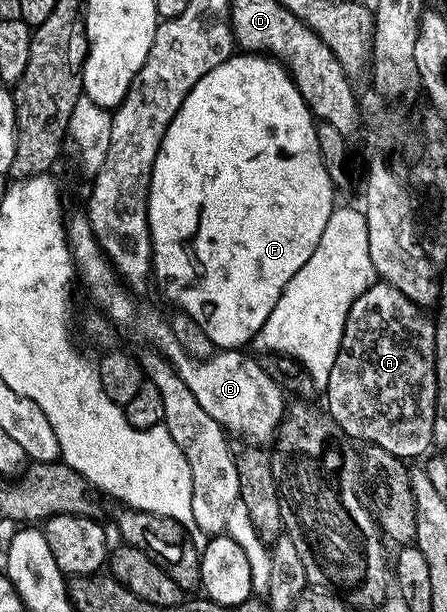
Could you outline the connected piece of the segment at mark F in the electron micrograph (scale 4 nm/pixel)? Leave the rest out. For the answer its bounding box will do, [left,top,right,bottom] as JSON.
[146,52,336,350]

